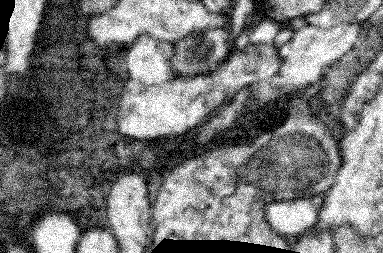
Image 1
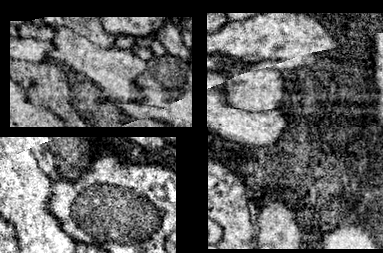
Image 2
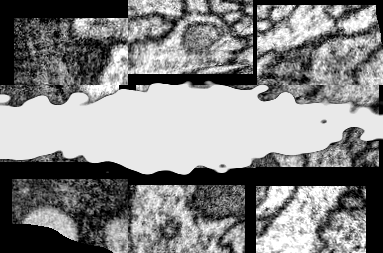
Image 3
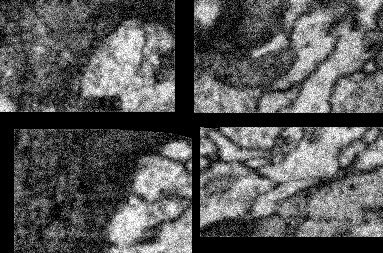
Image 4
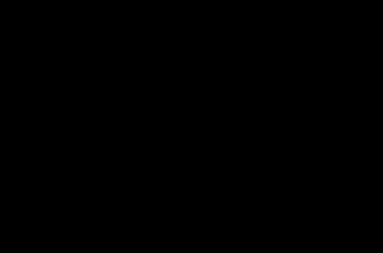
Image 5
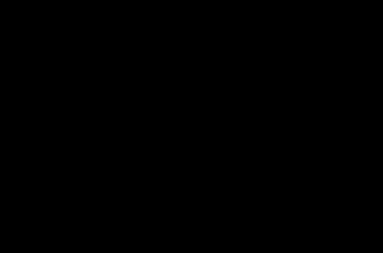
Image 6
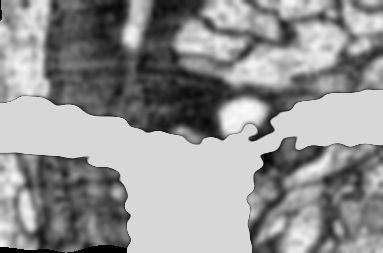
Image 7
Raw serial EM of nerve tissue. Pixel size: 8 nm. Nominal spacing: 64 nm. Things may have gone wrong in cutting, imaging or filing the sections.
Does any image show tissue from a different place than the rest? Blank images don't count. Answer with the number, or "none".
none

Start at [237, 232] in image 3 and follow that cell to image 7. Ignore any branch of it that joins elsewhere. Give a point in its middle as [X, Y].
[304, 233]

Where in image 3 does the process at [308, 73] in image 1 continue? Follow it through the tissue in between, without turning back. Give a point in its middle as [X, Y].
[308, 23]

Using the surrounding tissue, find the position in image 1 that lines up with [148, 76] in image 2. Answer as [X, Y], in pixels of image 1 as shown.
[277, 55]

